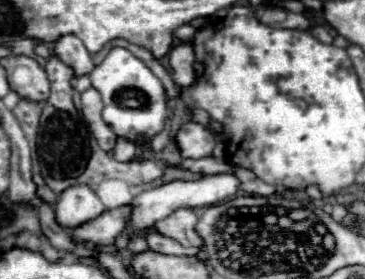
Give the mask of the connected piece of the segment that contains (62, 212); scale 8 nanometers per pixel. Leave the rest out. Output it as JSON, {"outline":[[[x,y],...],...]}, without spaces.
{"outline":[[[70,186],[56,202],[56,220],[64,228],[76,228],[104,212],[104,206],[90,186]]]}

